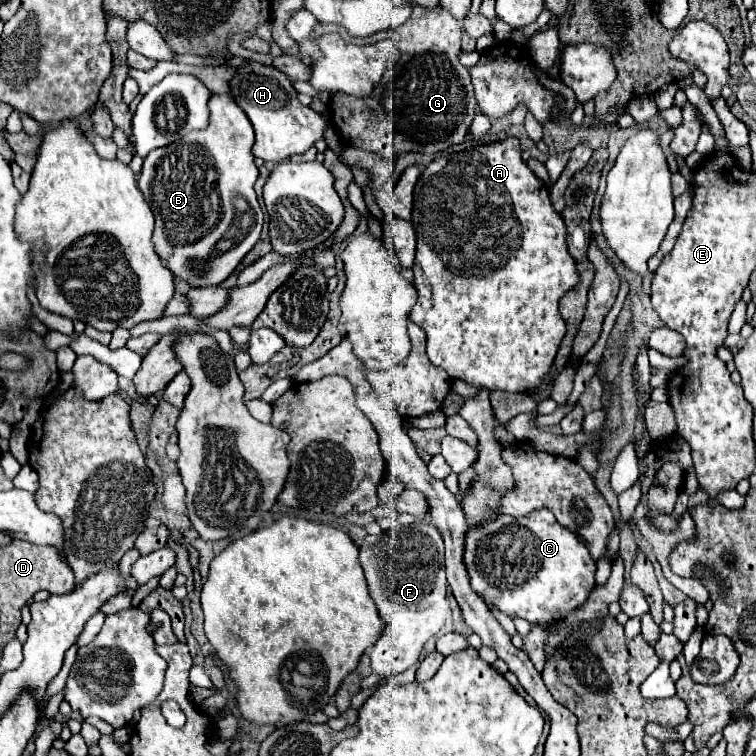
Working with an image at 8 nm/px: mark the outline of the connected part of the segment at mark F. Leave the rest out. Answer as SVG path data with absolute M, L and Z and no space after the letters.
M425 520L391 528L377 536L369 534L359 548L359 562L367 578L369 594L383 620L383 632L369 652L371 668L383 678L397 676L419 660L425 642L435 636L447 620L449 598L441 534Z

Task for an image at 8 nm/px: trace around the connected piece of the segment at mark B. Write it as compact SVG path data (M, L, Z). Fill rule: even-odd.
M213 94L209 98L209 112L211 116L205 130L193 130L181 140L149 152L143 160L143 170L137 182L155 214L153 244L157 254L173 272L173 276L189 280L191 286L221 284L255 246L263 228L263 212L253 190L253 184L259 176L251 154L253 126L229 94Z

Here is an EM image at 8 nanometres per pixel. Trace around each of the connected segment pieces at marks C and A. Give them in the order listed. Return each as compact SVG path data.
M537 510L537 512L531 512L529 516L523 516L523 518L515 518L515 516L499 516L499 520L495 522L489 522L489 524L483 524L481 528L469 528L467 532L467 540L465 540L465 566L467 566L467 572L471 576L471 586L473 590L485 600L485 602L493 602L503 614L507 616L521 616L525 620L529 620L531 624L535 626L543 626L543 624L549 624L553 618L565 618L567 614L571 614L577 606L581 606L589 592L595 588L595 572L597 572L597 564L595 560L591 558L591 554L587 552L587 548L577 540L577 536L569 530L565 530L553 516L553 512L549 510Z
M509 136L507 140L495 142L495 144L481 144L465 152L457 152L445 158L433 160L425 172L421 174L417 186L415 186L415 202L413 202L413 226L417 232L417 258L415 264L423 270L423 280L427 282L431 290L431 298L427 306L413 306L409 312L409 320L417 326L421 326L427 334L427 356L429 360L443 368L451 378L459 378L473 388L485 388L485 390L505 390L505 392L533 392L541 386L545 380L549 368L553 366L555 354L561 346L561 340L567 334L567 324L559 314L559 298L569 292L575 284L579 284L579 272L577 264L567 252L567 228L561 218L561 214L555 212L549 200L549 190L545 184L529 170L529 166L521 160L521 146L519 140Z

